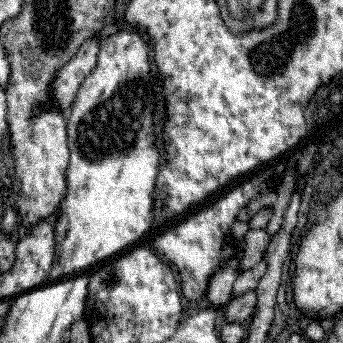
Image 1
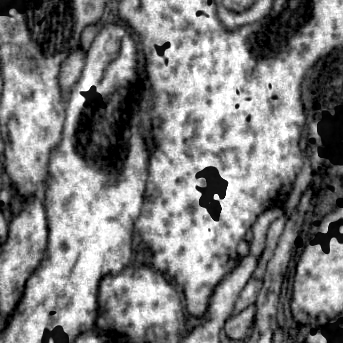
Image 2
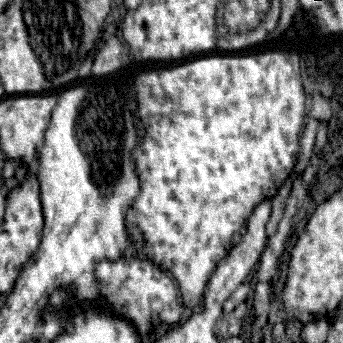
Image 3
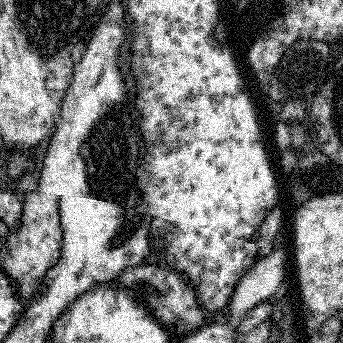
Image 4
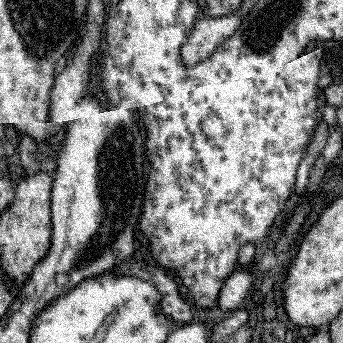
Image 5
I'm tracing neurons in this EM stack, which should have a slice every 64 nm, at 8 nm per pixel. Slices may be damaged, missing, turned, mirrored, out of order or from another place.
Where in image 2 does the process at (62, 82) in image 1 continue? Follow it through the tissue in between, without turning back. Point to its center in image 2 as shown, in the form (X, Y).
(73, 65)

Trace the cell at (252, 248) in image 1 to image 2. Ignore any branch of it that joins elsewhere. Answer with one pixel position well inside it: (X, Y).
(278, 225)

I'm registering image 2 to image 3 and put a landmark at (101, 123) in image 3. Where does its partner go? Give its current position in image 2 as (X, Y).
(106, 146)

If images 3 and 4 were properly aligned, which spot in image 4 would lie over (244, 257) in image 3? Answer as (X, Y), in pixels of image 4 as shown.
(277, 265)

